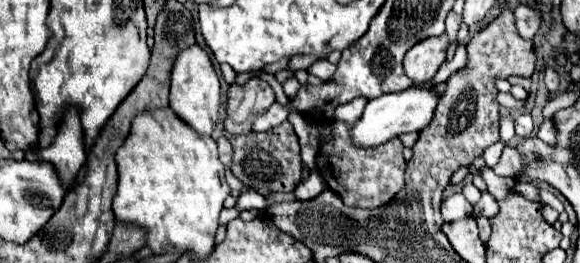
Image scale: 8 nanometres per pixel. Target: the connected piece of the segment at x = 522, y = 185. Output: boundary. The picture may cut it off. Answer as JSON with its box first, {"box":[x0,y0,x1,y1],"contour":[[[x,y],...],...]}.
{"box":[514,181,540,203],"contour":[[[520,181],[516,183],[514,189],[518,193],[521,193],[521,195],[523,195],[526,199],[538,203],[540,202],[538,188],[534,186],[532,183]]]}

